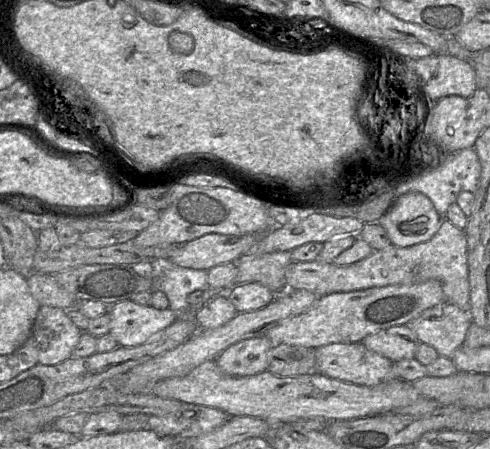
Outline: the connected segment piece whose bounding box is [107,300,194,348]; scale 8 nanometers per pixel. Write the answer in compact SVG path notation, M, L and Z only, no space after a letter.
M124 300L109 307L109 333L121 347L132 348L152 340L174 321L191 314L194 309L180 315L170 308L159 310Z

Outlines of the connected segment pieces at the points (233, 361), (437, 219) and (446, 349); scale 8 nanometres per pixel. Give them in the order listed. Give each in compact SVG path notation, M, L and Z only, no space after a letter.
M265 336L246 339L230 346L215 361L224 374L252 376L267 371L267 356L272 347Z
M422 193L401 195L379 219L392 245L405 248L429 241L443 219Z
M446 303L424 310L406 325L415 333L420 343L428 344L439 355L451 358L463 346L471 323L469 311Z

